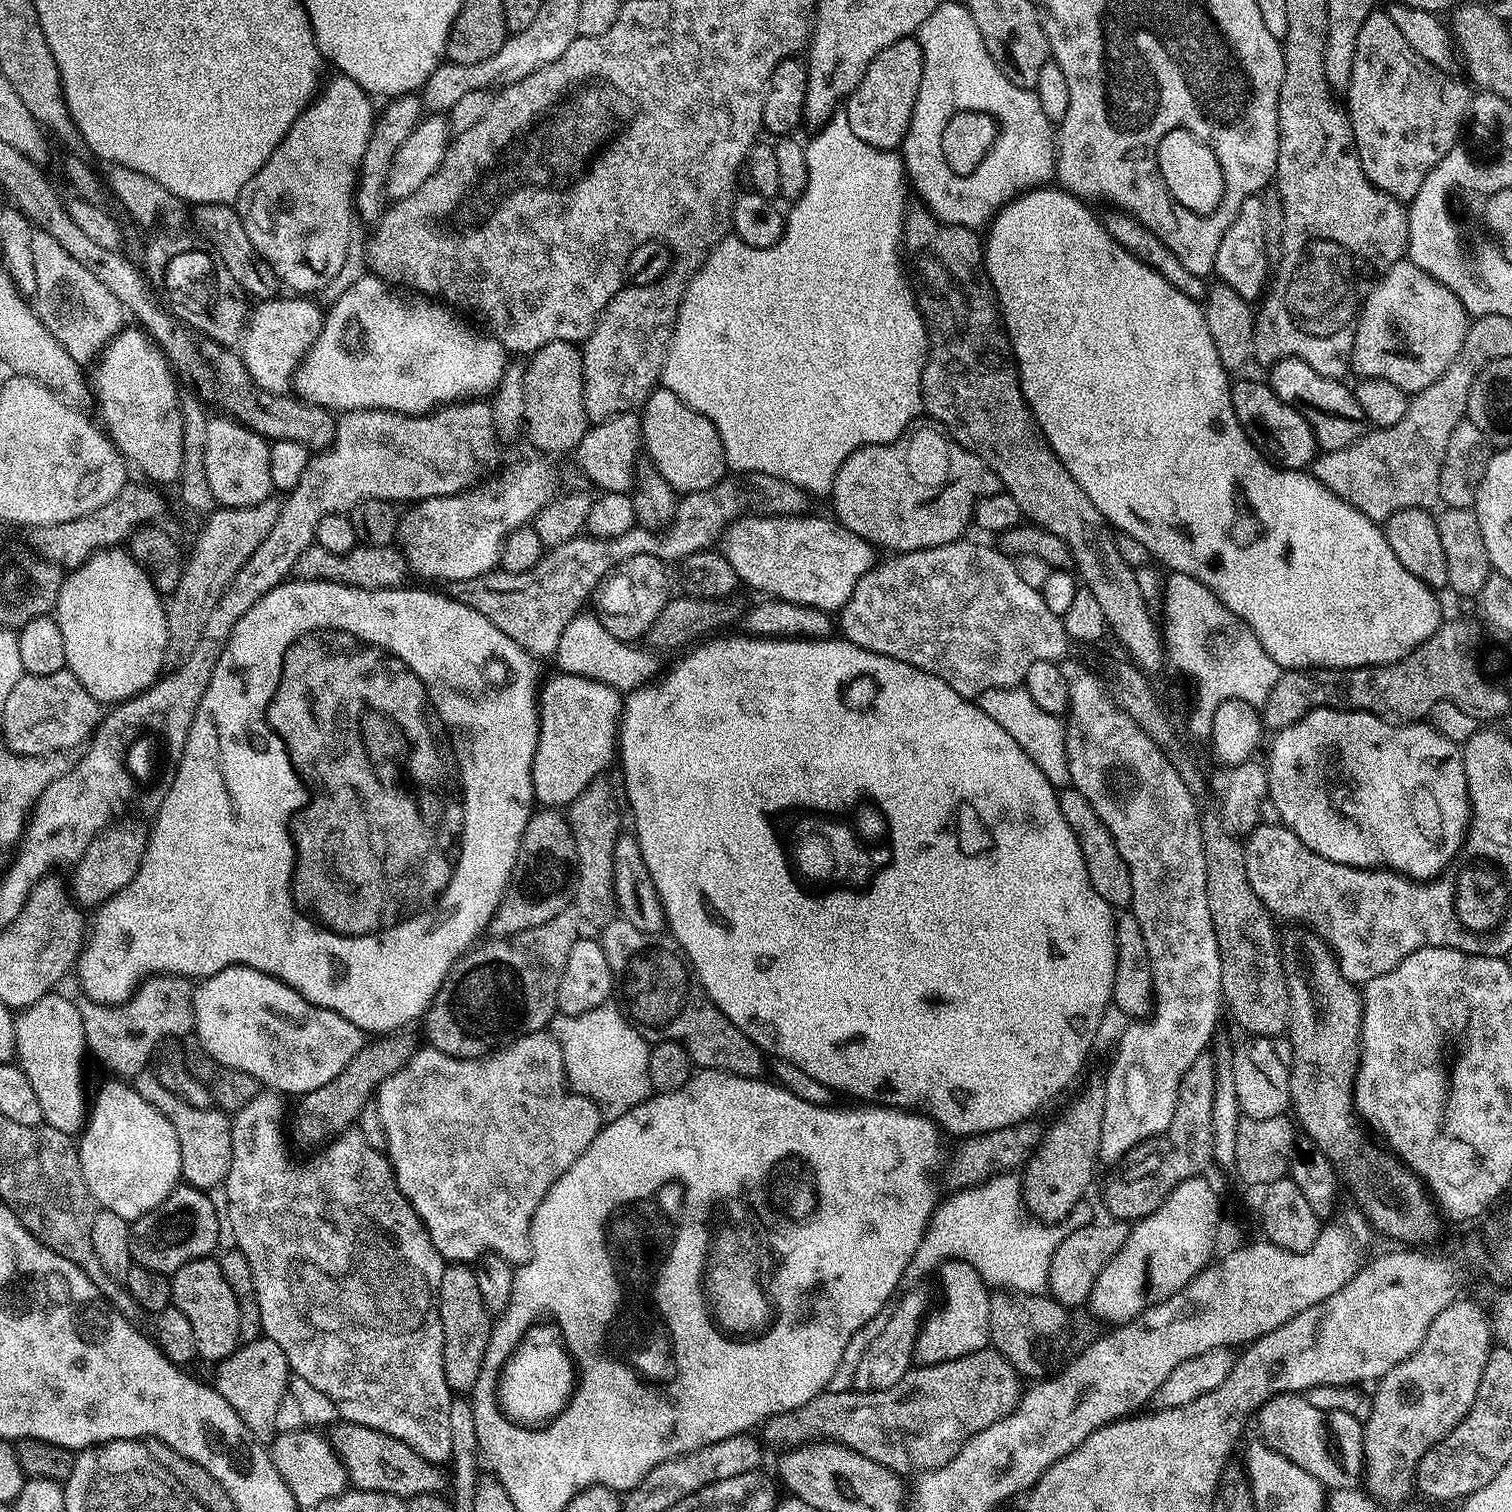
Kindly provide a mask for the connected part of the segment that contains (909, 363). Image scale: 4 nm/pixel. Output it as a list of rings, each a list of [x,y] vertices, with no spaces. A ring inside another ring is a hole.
[[[837,110],[817,132],[820,133],[812,141],[807,141],[804,149],[808,185],[789,207],[792,209],[787,209],[788,221],[780,241],[769,248],[751,248],[736,235],[729,234],[720,244],[714,245],[704,259],[704,265],[690,277],[684,290],[684,301],[678,310],[676,328],[668,343],[668,358],[664,362],[662,373],[663,387],[678,394],[686,406],[702,414],[719,430],[724,447],[724,463],[733,473],[774,474],[774,478],[782,478],[798,486],[812,498],[827,497],[831,493],[832,483],[842,462],[846,462],[854,450],[863,444],[889,444],[908,431],[913,421],[919,417],[916,415],[921,415],[922,412],[920,379],[924,360],[928,356],[928,327],[924,324],[917,293],[912,293],[909,273],[902,263],[906,215],[904,157],[899,151],[875,148],[862,142],[858,134],[850,130],[848,113],[844,110]]]

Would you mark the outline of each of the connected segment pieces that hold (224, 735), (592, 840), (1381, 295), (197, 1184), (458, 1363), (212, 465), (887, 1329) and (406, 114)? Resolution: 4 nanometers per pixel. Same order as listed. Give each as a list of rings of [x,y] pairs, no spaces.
[[[289,578],[277,588],[269,590],[262,598],[258,598],[258,602],[254,602],[254,606],[250,606],[250,610],[246,610],[246,614],[238,618],[238,626],[234,626],[218,658],[218,666],[214,666],[210,686],[206,686],[206,694],[202,694],[202,702],[194,714],[184,753],[176,765],[174,782],[163,793],[164,801],[156,812],[156,821],[150,824],[142,866],[138,866],[138,874],[134,874],[134,878],[126,887],[118,890],[118,894],[114,894],[105,904],[95,909],[96,925],[93,928],[91,925],[74,969],[74,976],[80,979],[80,988],[87,999],[102,1004],[125,1003],[149,976],[168,973],[187,978],[203,978],[241,964],[278,978],[286,986],[298,990],[298,994],[302,994],[302,998],[306,998],[306,1002],[314,1006],[322,1006],[326,1010],[334,1010],[334,1014],[342,1014],[346,1022],[354,1022],[354,1026],[358,1026],[365,1034],[391,1034],[411,1025],[408,1024],[411,1020],[419,1021],[427,1012],[442,982],[448,977],[448,972],[456,965],[457,960],[481,939],[480,934],[482,936],[485,933],[489,922],[494,918],[494,910],[498,910],[504,892],[508,889],[508,879],[512,877],[520,839],[526,830],[526,822],[534,811],[532,763],[540,733],[538,693],[542,687],[542,675],[540,676],[540,668],[536,665],[539,664],[537,657],[531,656],[522,646],[518,646],[514,638],[502,634],[502,630],[498,630],[498,626],[494,626],[490,618],[482,618],[478,610],[470,610],[470,606],[453,600],[443,591],[427,592],[424,588],[408,587],[366,590],[352,588],[349,584],[335,584],[329,580]]]
[[[601,778],[590,782],[590,786],[586,786],[586,790],[582,790],[582,794],[578,794],[578,798],[574,798],[574,802],[566,808],[568,825],[574,834],[574,846],[578,850],[574,907],[581,917],[588,919],[589,916],[597,926],[609,924],[618,912],[612,879],[614,878],[614,846],[616,839],[622,834],[622,828],[620,828],[620,808],[616,805],[616,796],[606,781],[607,779]]]
[[[1405,258],[1394,262],[1394,266],[1390,266],[1390,270],[1372,285],[1372,292],[1364,299],[1360,309],[1350,357],[1351,371],[1366,380],[1385,380],[1409,394],[1426,390],[1426,386],[1437,380],[1462,350],[1469,323],[1468,311],[1454,293],[1442,286],[1442,282],[1418,270],[1412,260]]]
[[[145,1070],[131,1077],[130,1083],[145,1102],[150,1102],[150,1106],[154,1106],[154,1110],[158,1110],[162,1114],[162,1118],[166,1118],[166,1122],[170,1122],[170,1126],[174,1126],[174,1134],[178,1138],[180,1175],[183,1183],[189,1184],[191,1188],[201,1190],[207,1190],[223,1184],[224,1179],[228,1176],[230,1162],[232,1161],[232,1121],[229,1113],[221,1112],[215,1106],[211,1108],[190,1106],[190,1102],[178,1098],[178,1094],[170,1094],[170,1090],[166,1090],[166,1086],[162,1086],[162,1082],[158,1082],[155,1071],[152,1070]]]
[[[455,1262],[445,1267],[442,1286],[438,1286],[438,1310],[442,1318],[444,1369],[448,1388],[453,1394],[471,1393],[486,1358],[486,1346],[492,1337],[494,1323],[493,1313],[486,1310],[486,1302],[482,1302],[482,1293],[478,1291],[475,1267]]]
[[[223,414],[209,419],[206,426],[205,464],[206,477],[215,503],[221,508],[254,506],[269,499],[274,489],[270,478],[269,441],[257,432],[251,432]]]
[[[918,1284],[909,1288],[908,1292],[903,1292],[893,1303],[891,1310],[887,1313],[886,1325],[882,1328],[881,1333],[870,1342],[866,1348],[862,1359],[858,1362],[855,1371],[853,1387],[860,1392],[877,1392],[878,1390],[889,1389],[908,1372],[913,1365],[917,1336],[920,1333],[921,1326],[927,1319],[930,1310],[930,1292]]]
[[[409,94],[398,96],[387,101],[388,104],[376,117],[376,125],[372,127],[370,142],[366,142],[366,154],[362,154],[360,175],[354,193],[354,212],[368,223],[375,225],[376,221],[384,214],[386,207],[386,193],[384,183],[390,174],[390,162],[394,162],[394,154],[398,154],[398,146],[410,138],[422,119],[422,100],[419,95]]]

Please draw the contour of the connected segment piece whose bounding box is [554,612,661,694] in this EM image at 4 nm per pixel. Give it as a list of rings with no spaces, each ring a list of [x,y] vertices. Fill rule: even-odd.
[[[581,612],[570,620],[558,642],[558,650],[554,662],[561,673],[570,673],[575,676],[588,677],[594,681],[611,686],[628,693],[638,687],[651,683],[661,671],[660,664],[653,651],[648,652],[636,648],[640,647],[633,643],[614,638],[595,613]],[[660,668],[660,669],[659,669]]]

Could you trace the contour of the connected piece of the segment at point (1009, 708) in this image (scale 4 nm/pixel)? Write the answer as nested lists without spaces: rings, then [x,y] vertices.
[[[1022,686],[991,688],[979,696],[978,703],[983,712],[990,714],[990,718],[994,718],[994,722],[998,722],[998,726],[1002,726],[1002,730],[1006,730],[1006,734],[1010,734],[1010,738],[1014,738],[1014,742],[1018,742],[1018,746],[1022,746],[1026,754],[1030,754],[1034,766],[1038,766],[1038,770],[1046,774],[1048,781],[1057,790],[1063,790],[1071,785],[1064,733],[1066,724],[1061,717],[1042,710],[1042,706],[1038,706]]]

